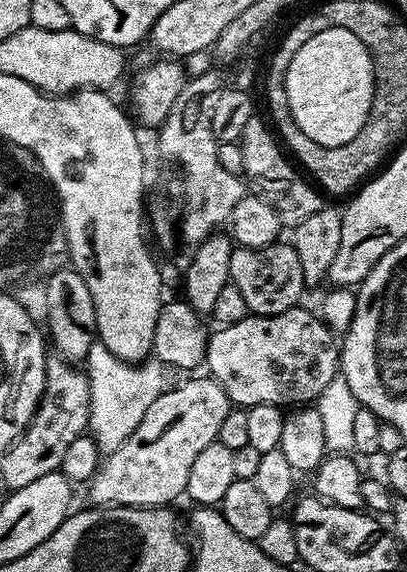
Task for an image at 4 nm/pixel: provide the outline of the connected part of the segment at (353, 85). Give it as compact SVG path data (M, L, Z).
M330 26L322 33L312 36L308 41L304 41L304 45L300 45L300 49L296 49L296 57L288 61L284 77L288 107L296 125L300 127L304 137L311 138L323 148L345 145L364 128L364 123L368 121L369 110L372 108L373 85L373 59L369 49L354 33L335 26Z

